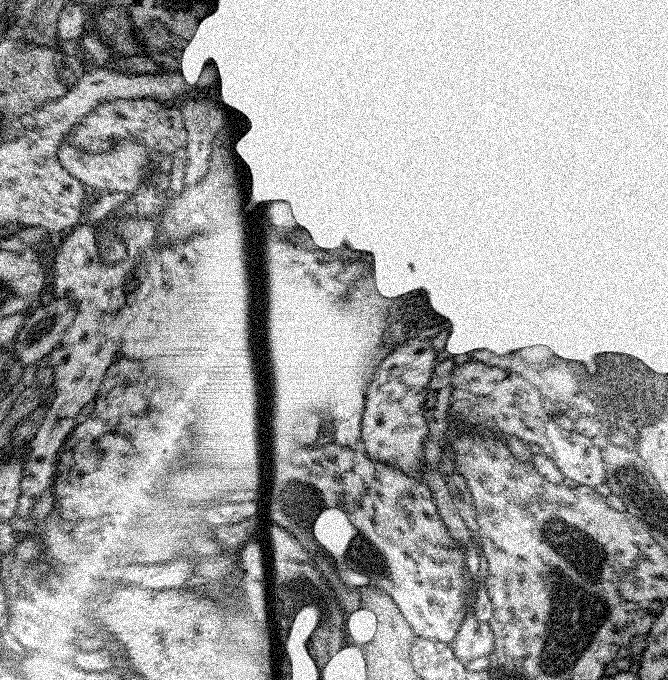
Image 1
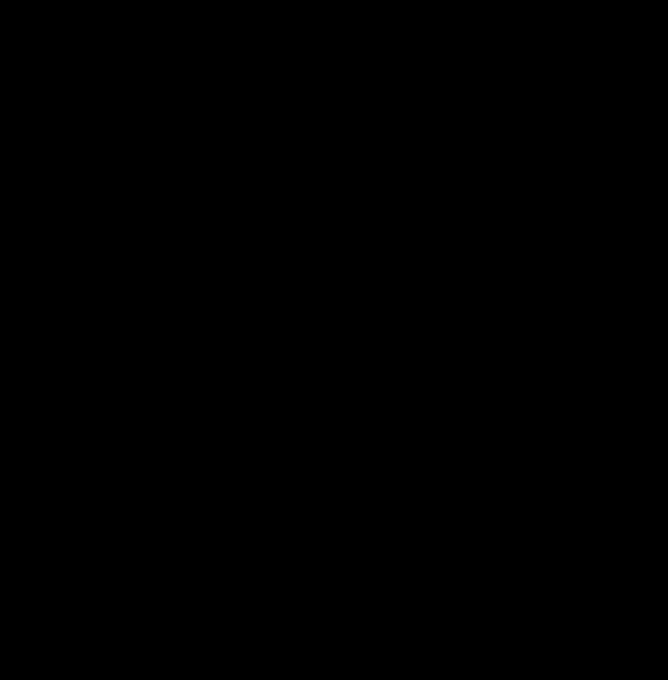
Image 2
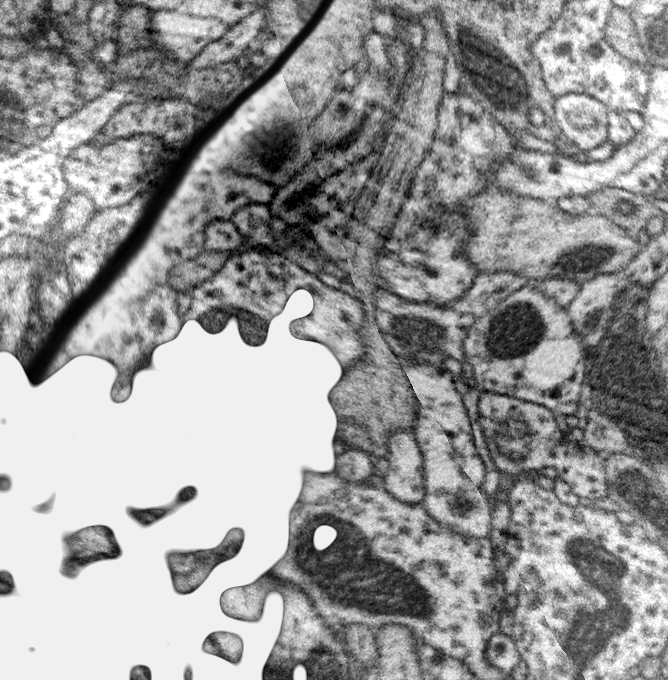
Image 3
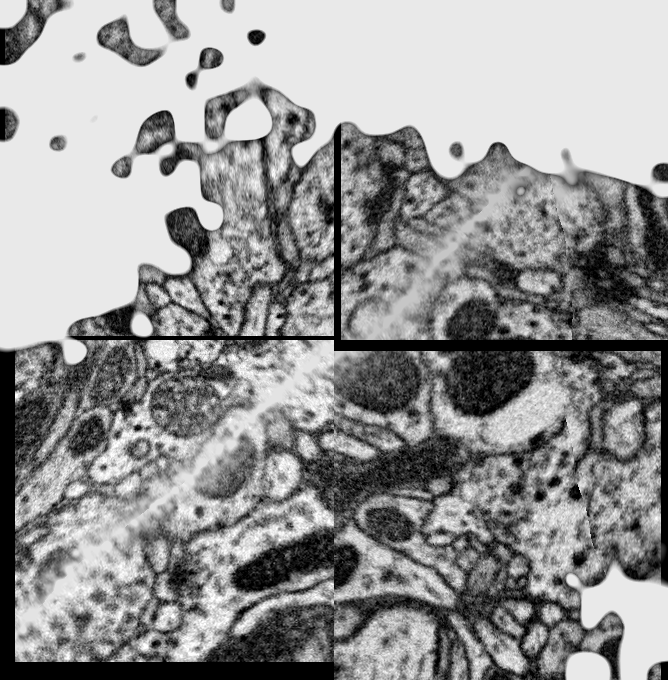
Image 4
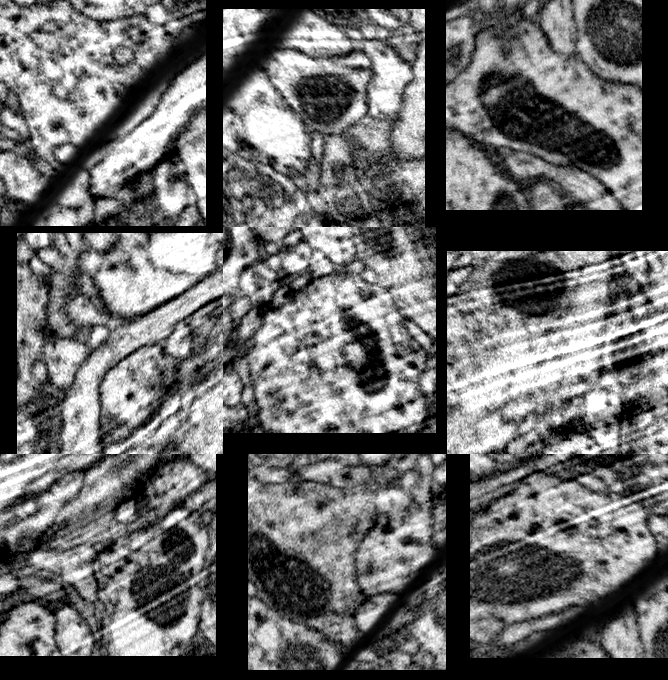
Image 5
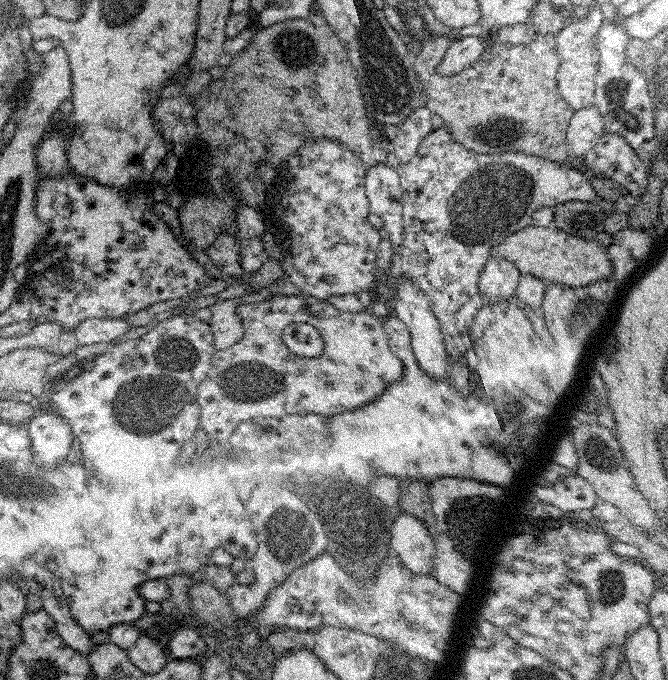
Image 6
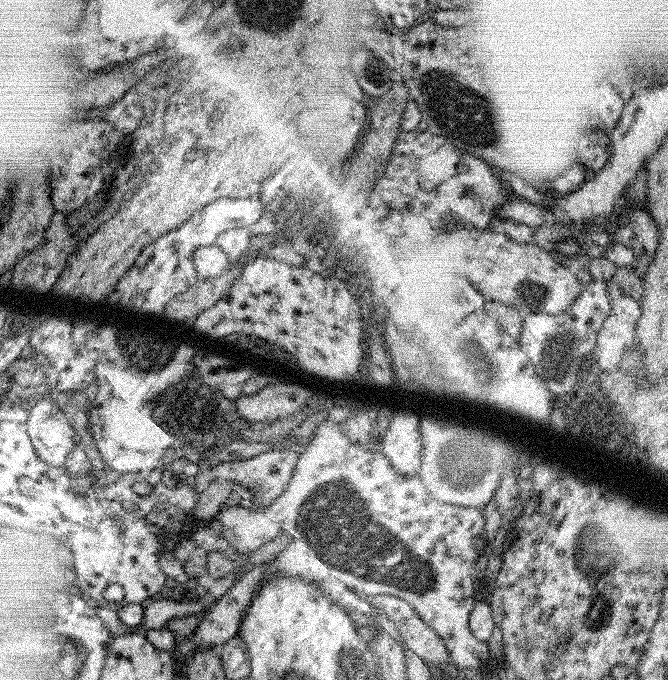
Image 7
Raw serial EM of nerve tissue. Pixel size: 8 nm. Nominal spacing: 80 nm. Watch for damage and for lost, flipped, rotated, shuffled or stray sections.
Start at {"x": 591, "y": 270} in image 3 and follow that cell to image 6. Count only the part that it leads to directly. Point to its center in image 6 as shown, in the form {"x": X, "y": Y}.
{"x": 547, "y": 252}

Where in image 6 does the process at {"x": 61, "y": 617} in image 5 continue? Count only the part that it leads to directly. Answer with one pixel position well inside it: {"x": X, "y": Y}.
{"x": 51, "y": 438}

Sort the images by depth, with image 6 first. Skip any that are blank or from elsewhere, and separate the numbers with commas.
6, 4, 5, 7, 3, 1

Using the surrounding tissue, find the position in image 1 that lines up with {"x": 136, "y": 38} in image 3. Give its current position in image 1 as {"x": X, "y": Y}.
{"x": 108, "y": 39}

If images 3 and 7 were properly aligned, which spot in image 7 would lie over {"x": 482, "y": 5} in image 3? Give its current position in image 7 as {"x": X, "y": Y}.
{"x": 455, "y": 47}

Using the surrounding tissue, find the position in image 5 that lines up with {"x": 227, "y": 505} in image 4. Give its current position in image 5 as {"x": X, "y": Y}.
{"x": 613, "y": 76}

